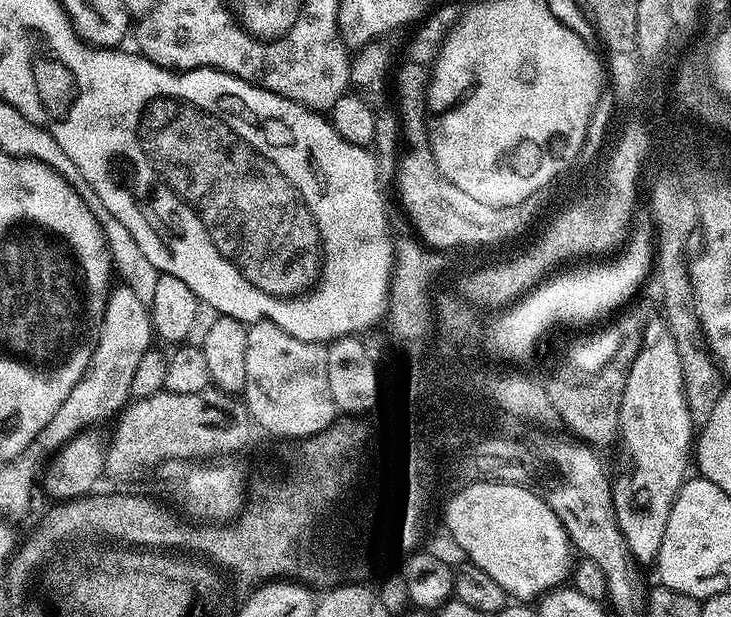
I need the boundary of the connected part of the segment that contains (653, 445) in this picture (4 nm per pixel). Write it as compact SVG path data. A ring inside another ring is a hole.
M653 327L645 335L639 352L630 360L632 368L627 369L628 385L620 403L620 433L622 444L624 440L625 446L628 447L628 456L632 459L632 473L625 480L617 479L612 490L618 524L630 546L632 556L641 566L651 565L656 559L662 546L662 534L666 534L666 518L670 518L670 510L674 506L676 496L689 475L688 464L690 468L690 457L694 452L694 421L684 397L684 379L682 362L678 358L678 346L667 327L658 327Z

